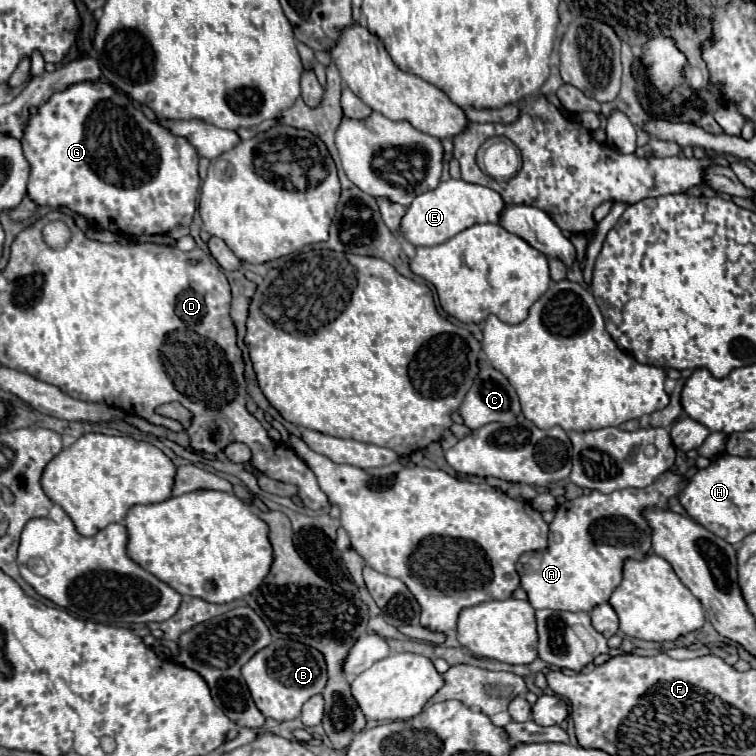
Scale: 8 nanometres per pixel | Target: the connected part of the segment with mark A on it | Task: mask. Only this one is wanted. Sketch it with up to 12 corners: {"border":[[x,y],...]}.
{"border":[[687,485],[559,505],[547,553],[517,561],[535,609],[591,611],[651,553],[649,507]]}

